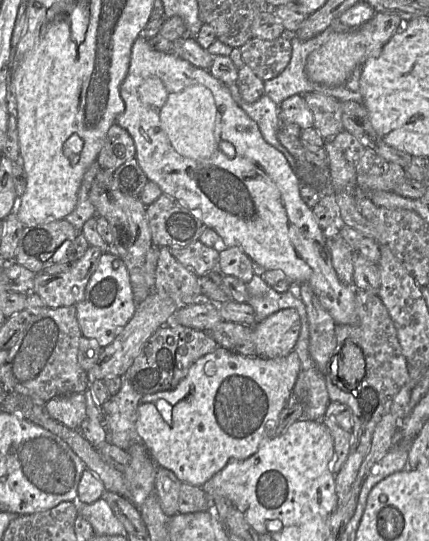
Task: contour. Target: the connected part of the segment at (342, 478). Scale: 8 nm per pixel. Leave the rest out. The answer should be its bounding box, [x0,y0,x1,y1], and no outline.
[325,289,409,506]

